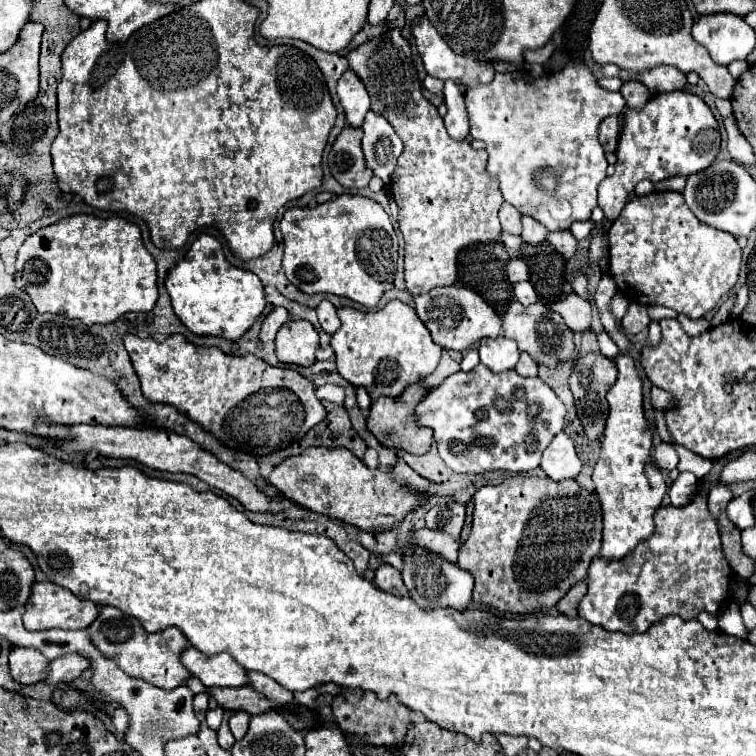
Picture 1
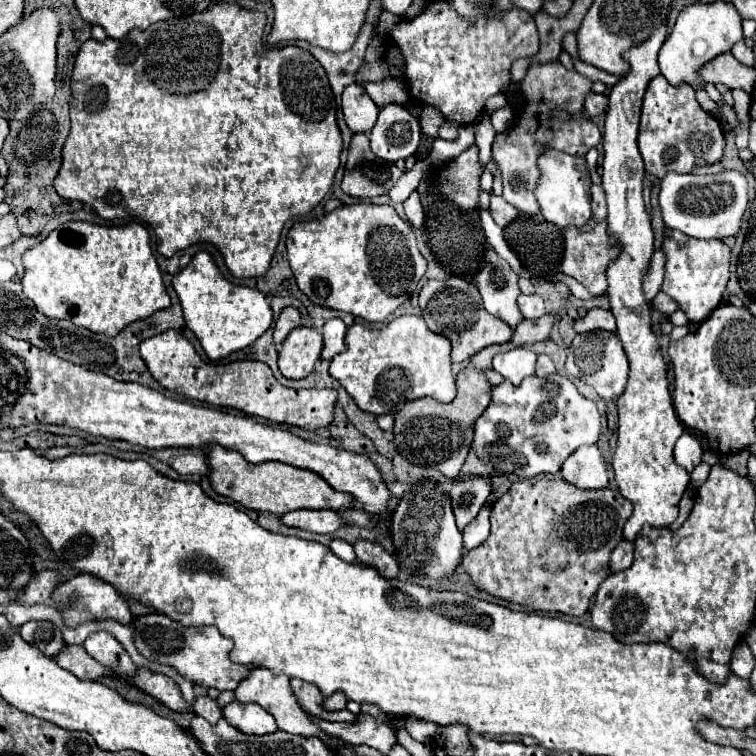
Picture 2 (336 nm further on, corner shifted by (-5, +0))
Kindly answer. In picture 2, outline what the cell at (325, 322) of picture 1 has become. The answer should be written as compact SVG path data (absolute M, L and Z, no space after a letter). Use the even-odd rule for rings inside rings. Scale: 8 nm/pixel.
M331 318L323 326L323 330L321 330L321 334L323 334L321 358L323 360L331 360L335 354L345 350L345 342L343 342L345 332L347 332L347 326L345 326L345 322L341 318Z

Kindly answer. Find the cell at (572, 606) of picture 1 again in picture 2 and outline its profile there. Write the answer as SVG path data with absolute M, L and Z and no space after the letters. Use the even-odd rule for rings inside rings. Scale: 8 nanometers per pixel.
M621 540L617 544L617 548L611 552L611 560L609 560L609 572L621 572L625 568L629 568L629 564L633 562L633 542L629 540Z

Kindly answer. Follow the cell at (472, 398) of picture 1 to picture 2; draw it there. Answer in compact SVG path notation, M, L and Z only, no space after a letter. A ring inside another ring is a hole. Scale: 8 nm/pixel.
M527 376L519 386L503 380L491 386L491 402L473 426L471 450L483 462L503 474L533 478L539 474L557 474L565 456L583 444L595 444L599 438L601 414L597 406L583 398L575 384L561 376Z

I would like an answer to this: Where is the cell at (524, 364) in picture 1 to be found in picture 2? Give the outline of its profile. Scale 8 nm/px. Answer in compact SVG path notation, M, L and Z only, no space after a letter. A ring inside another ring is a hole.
M539 354L539 356L537 356L537 368L535 368L535 374L543 378L543 376L553 374L553 372L555 372L553 360L551 360L547 354Z

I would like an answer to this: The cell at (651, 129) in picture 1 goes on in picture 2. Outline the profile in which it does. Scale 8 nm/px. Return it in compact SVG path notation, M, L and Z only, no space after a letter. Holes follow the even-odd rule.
M663 74L655 76L643 98L639 150L645 162L645 174L663 178L667 172L687 174L695 166L707 166L721 160L725 152L725 136L721 122L705 112L689 84L669 84Z

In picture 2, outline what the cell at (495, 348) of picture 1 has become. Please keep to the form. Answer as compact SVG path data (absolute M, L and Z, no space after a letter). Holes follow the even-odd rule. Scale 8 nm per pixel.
M513 348L493 358L493 368L511 384L519 384L525 376L535 372L537 354L527 348Z

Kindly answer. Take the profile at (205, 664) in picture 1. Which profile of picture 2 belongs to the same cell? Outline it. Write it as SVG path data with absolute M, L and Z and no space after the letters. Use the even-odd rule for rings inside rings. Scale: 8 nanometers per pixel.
M253 668L249 672L249 676L245 680L239 682L239 686L235 688L235 700L237 702L257 702L259 706L263 706L269 714L273 714L273 718L277 720L277 726L285 732L291 734L301 734L301 736L319 736L329 748L341 748L343 744L339 744L339 740L333 740L329 736L325 736L307 716L307 712L297 704L297 698L293 696L291 688L289 688L289 678L281 676L281 674L273 674L265 668Z

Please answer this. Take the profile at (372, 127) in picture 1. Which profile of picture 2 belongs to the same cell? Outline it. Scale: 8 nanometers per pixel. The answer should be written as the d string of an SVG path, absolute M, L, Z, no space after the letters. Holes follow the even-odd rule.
M387 104L379 110L379 118L369 132L371 150L389 162L405 160L417 152L421 140L421 128L413 114L403 106Z

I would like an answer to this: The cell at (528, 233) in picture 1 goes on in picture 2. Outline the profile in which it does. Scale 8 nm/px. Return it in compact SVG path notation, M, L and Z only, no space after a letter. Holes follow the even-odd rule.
M549 62L549 64L533 64L523 80L523 92L527 96L527 108L523 112L523 118L519 124L509 127L507 132L497 134L493 142L493 158L497 160L501 174L503 174L503 198L513 204L517 210L521 210L525 216L539 214L539 204L535 202L533 188L539 176L537 170L537 146L547 144L567 154L583 156L589 148L597 146L601 140L599 128L583 118L583 100L591 92L591 80L581 76L575 70L567 70L561 62ZM559 106L575 116L571 122L561 122L557 118L551 118L551 108Z

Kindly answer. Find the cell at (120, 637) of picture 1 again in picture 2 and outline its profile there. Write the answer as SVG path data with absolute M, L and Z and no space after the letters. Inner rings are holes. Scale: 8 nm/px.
M153 612L147 616L135 616L133 618L133 642L137 650L159 664L175 668L185 680L205 686L205 688L217 688L217 690L233 690L237 688L239 680L243 680L251 666L239 666L229 660L229 650L233 648L233 642L219 634L215 626L191 626L183 628L175 620L167 618L165 614Z

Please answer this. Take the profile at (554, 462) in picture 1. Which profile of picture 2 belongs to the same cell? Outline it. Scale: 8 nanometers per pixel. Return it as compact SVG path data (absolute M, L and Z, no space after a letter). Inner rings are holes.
M581 446L577 448L561 466L561 478L579 488L605 488L607 466L597 446Z

